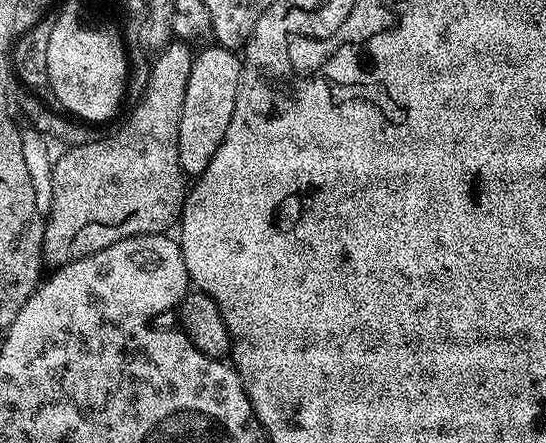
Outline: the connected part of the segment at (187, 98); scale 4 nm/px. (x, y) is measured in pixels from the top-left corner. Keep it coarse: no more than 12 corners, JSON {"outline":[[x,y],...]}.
{"outline":[[195,53],[178,151],[197,176],[232,124],[242,58]]}

